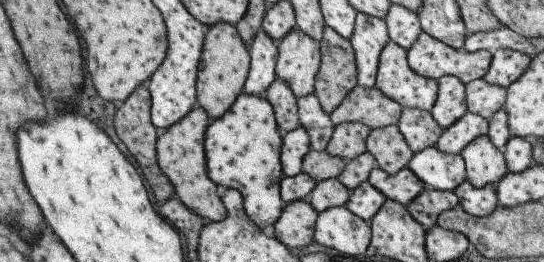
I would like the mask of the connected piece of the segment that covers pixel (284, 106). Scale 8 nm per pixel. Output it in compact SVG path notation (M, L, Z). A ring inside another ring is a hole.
M276 78L263 97L267 98L273 106L276 122L282 134L286 134L300 125L298 98L295 97L287 82Z

